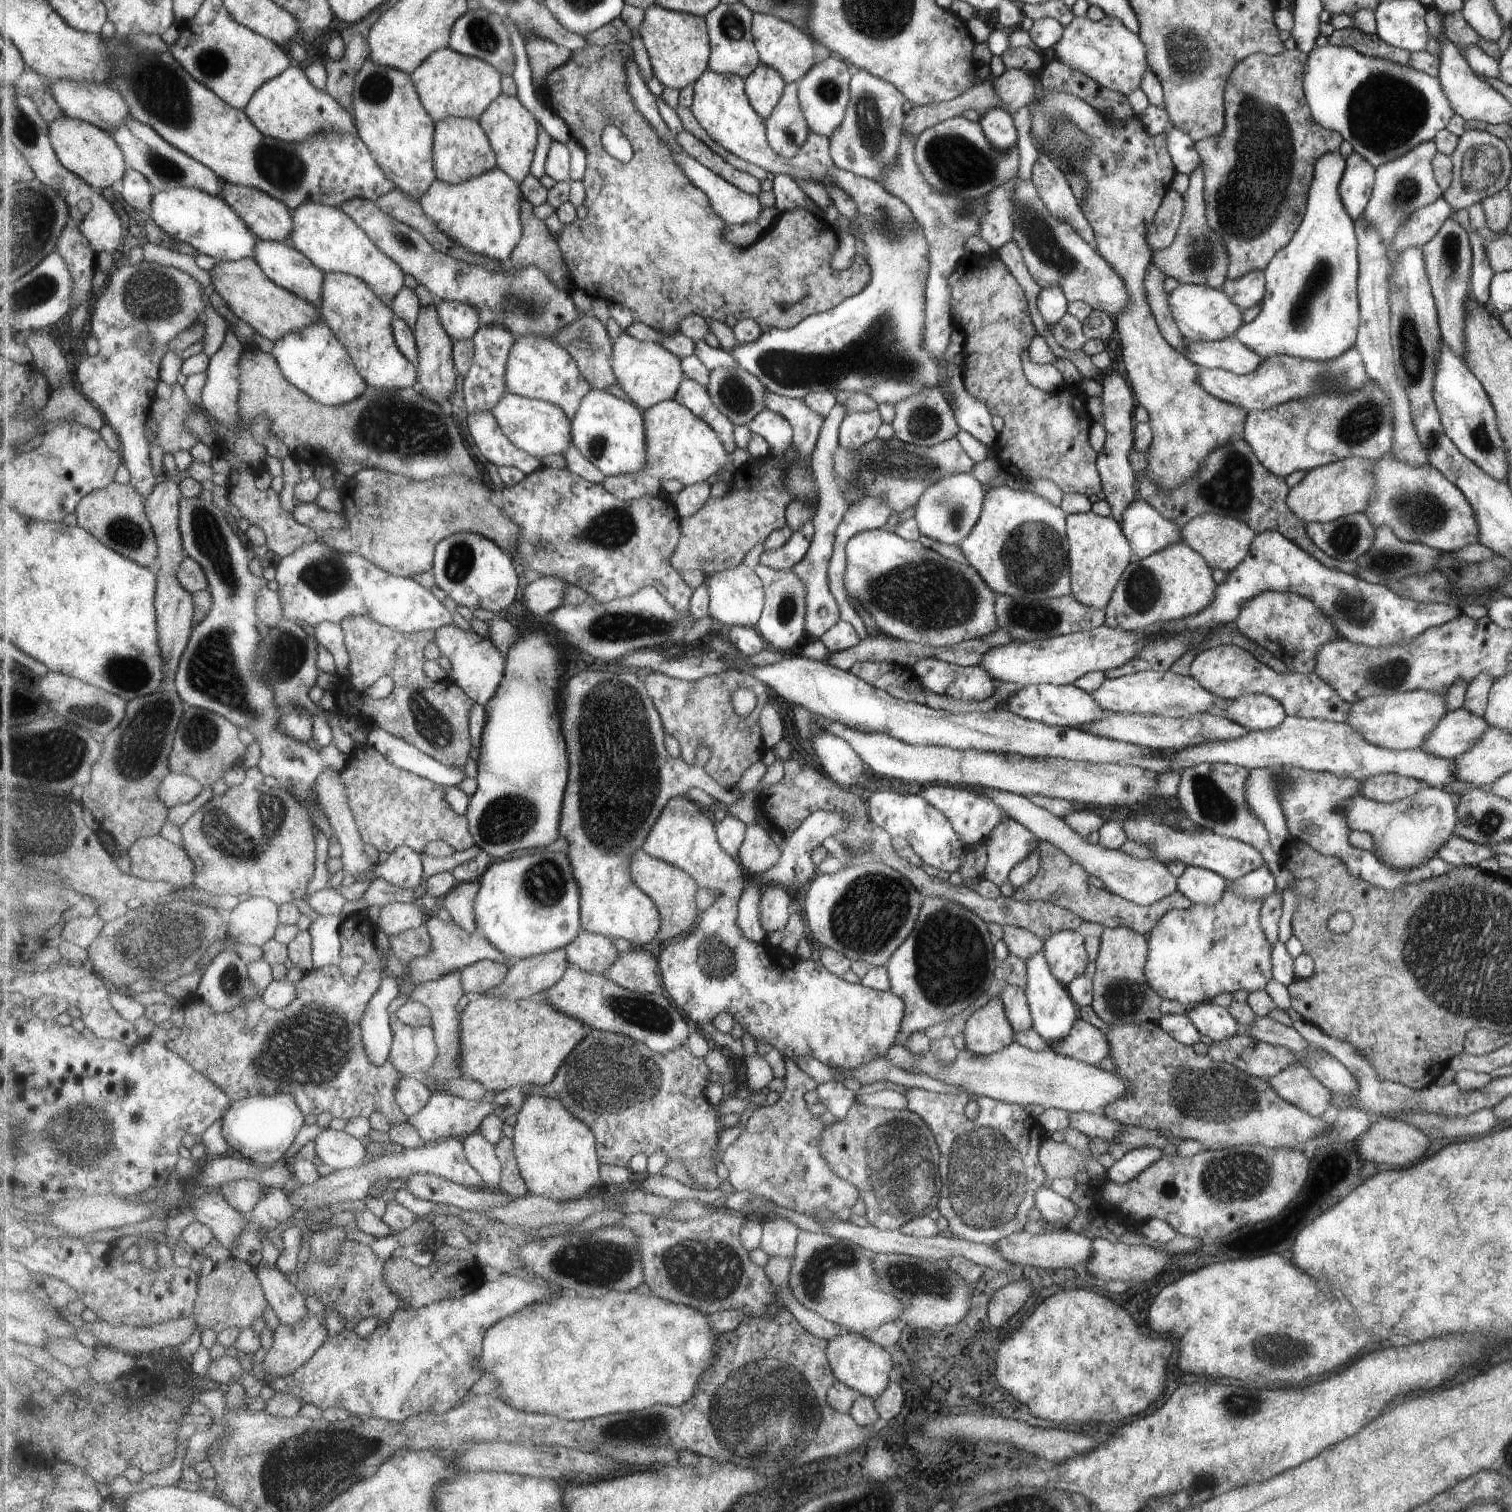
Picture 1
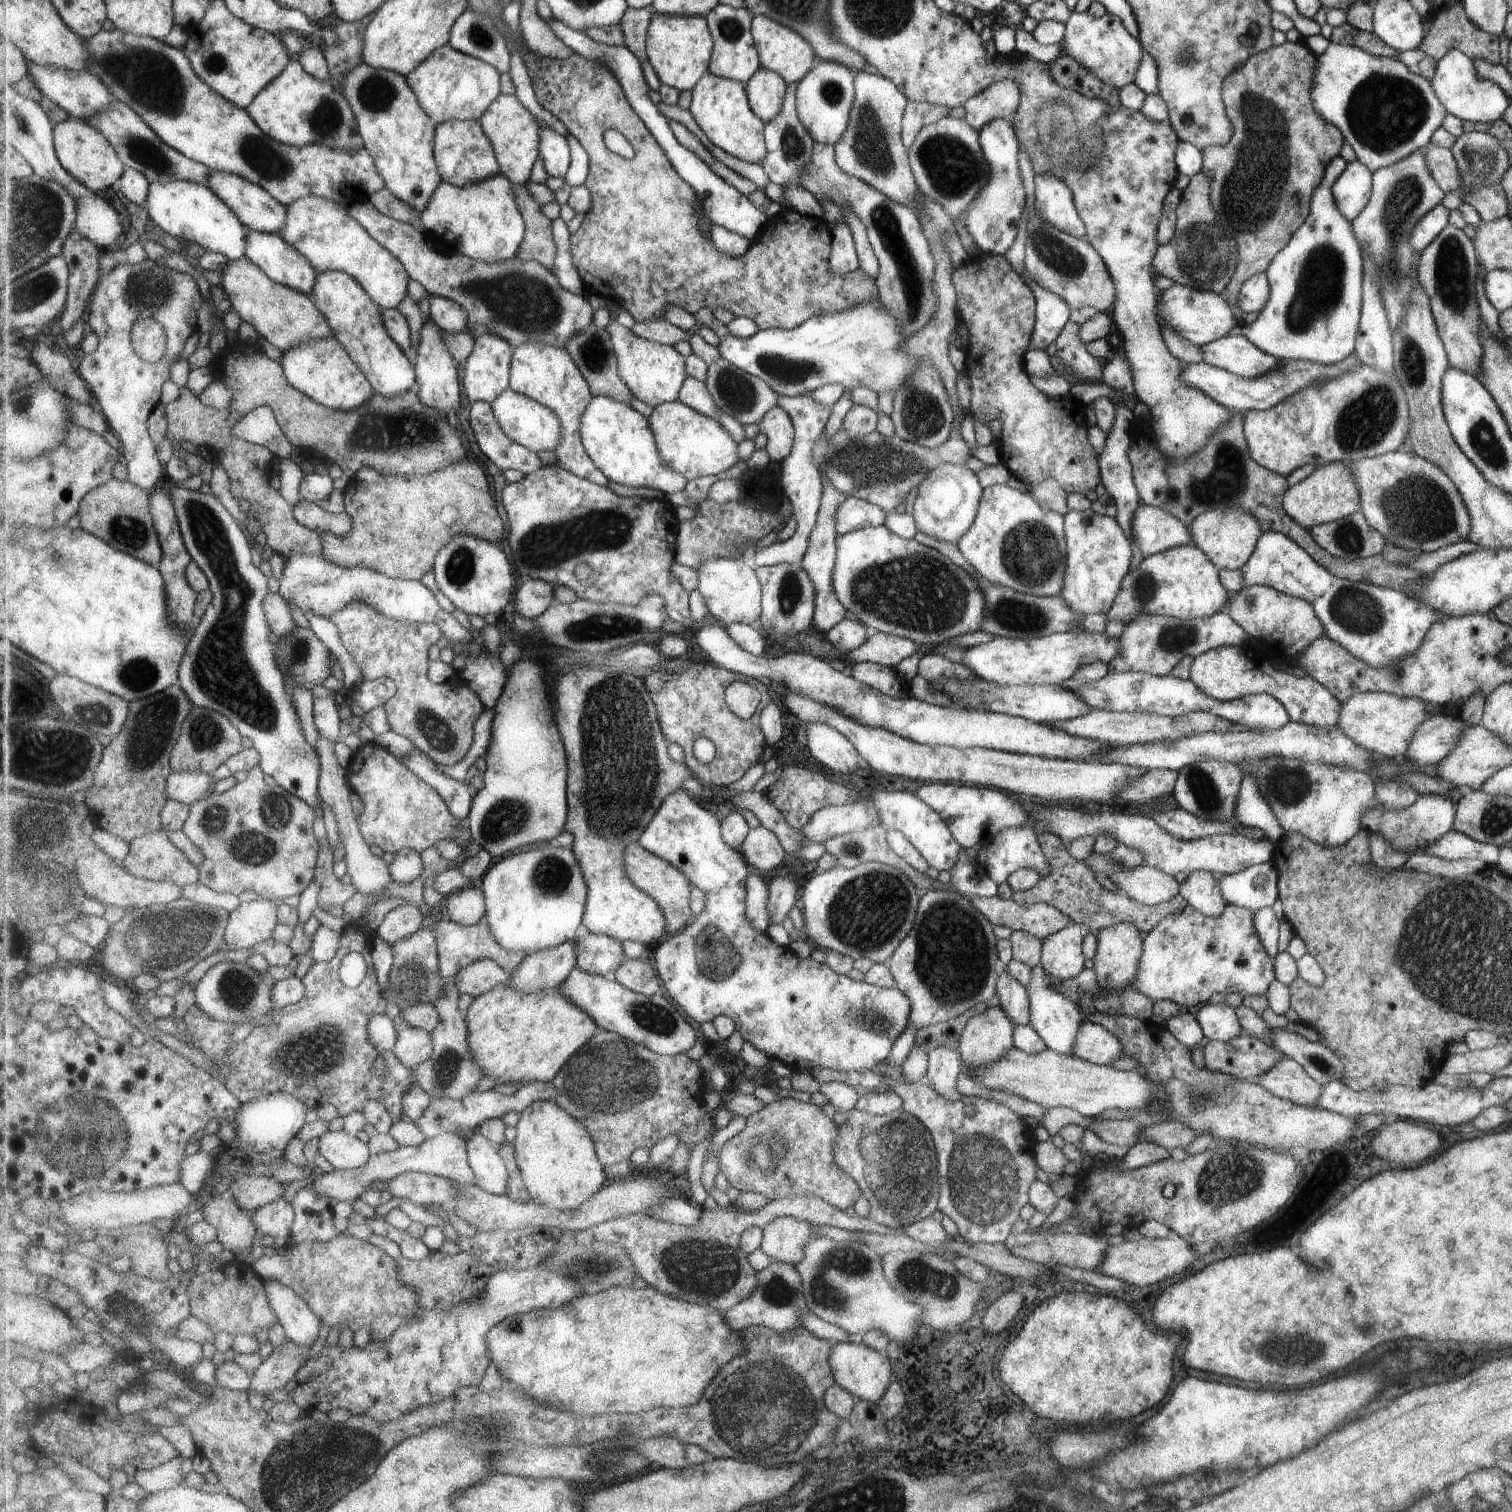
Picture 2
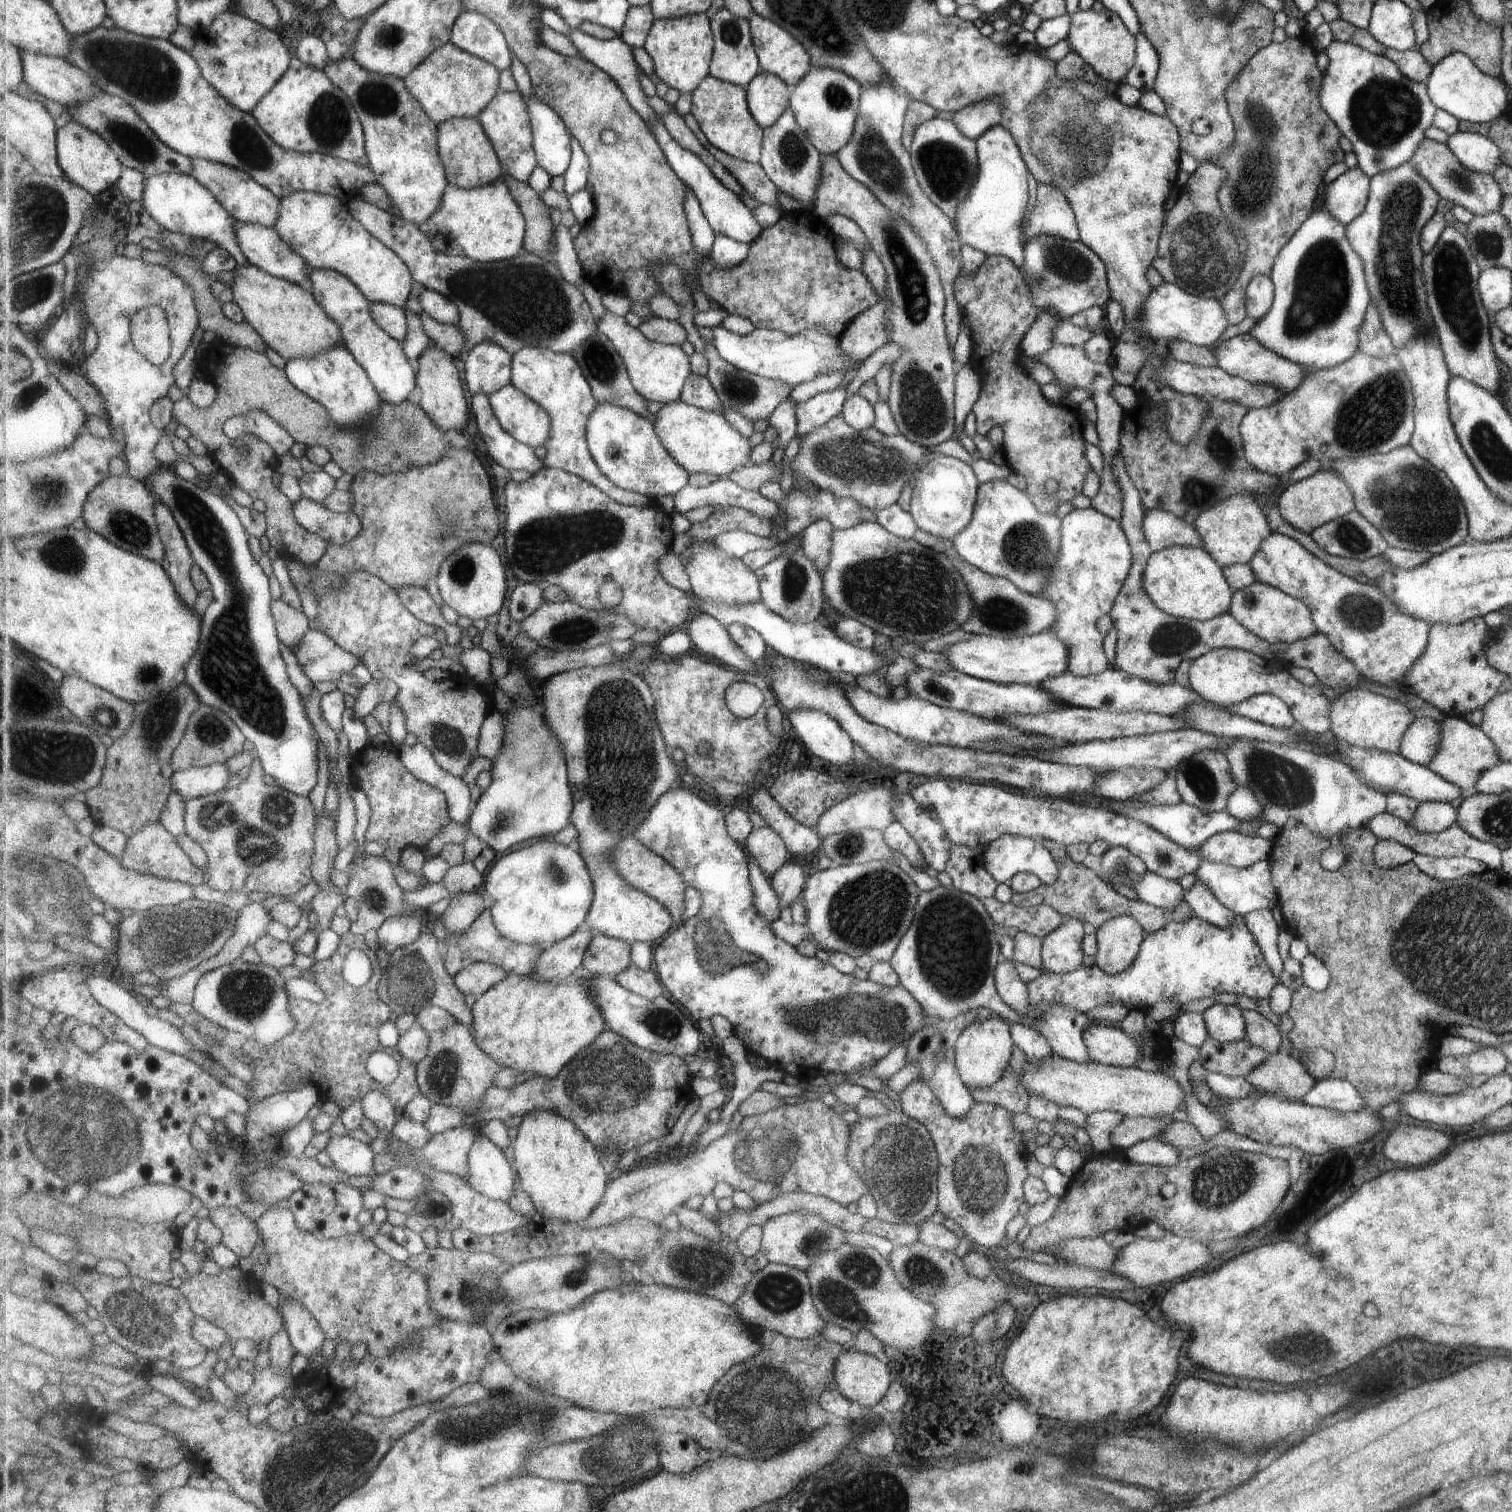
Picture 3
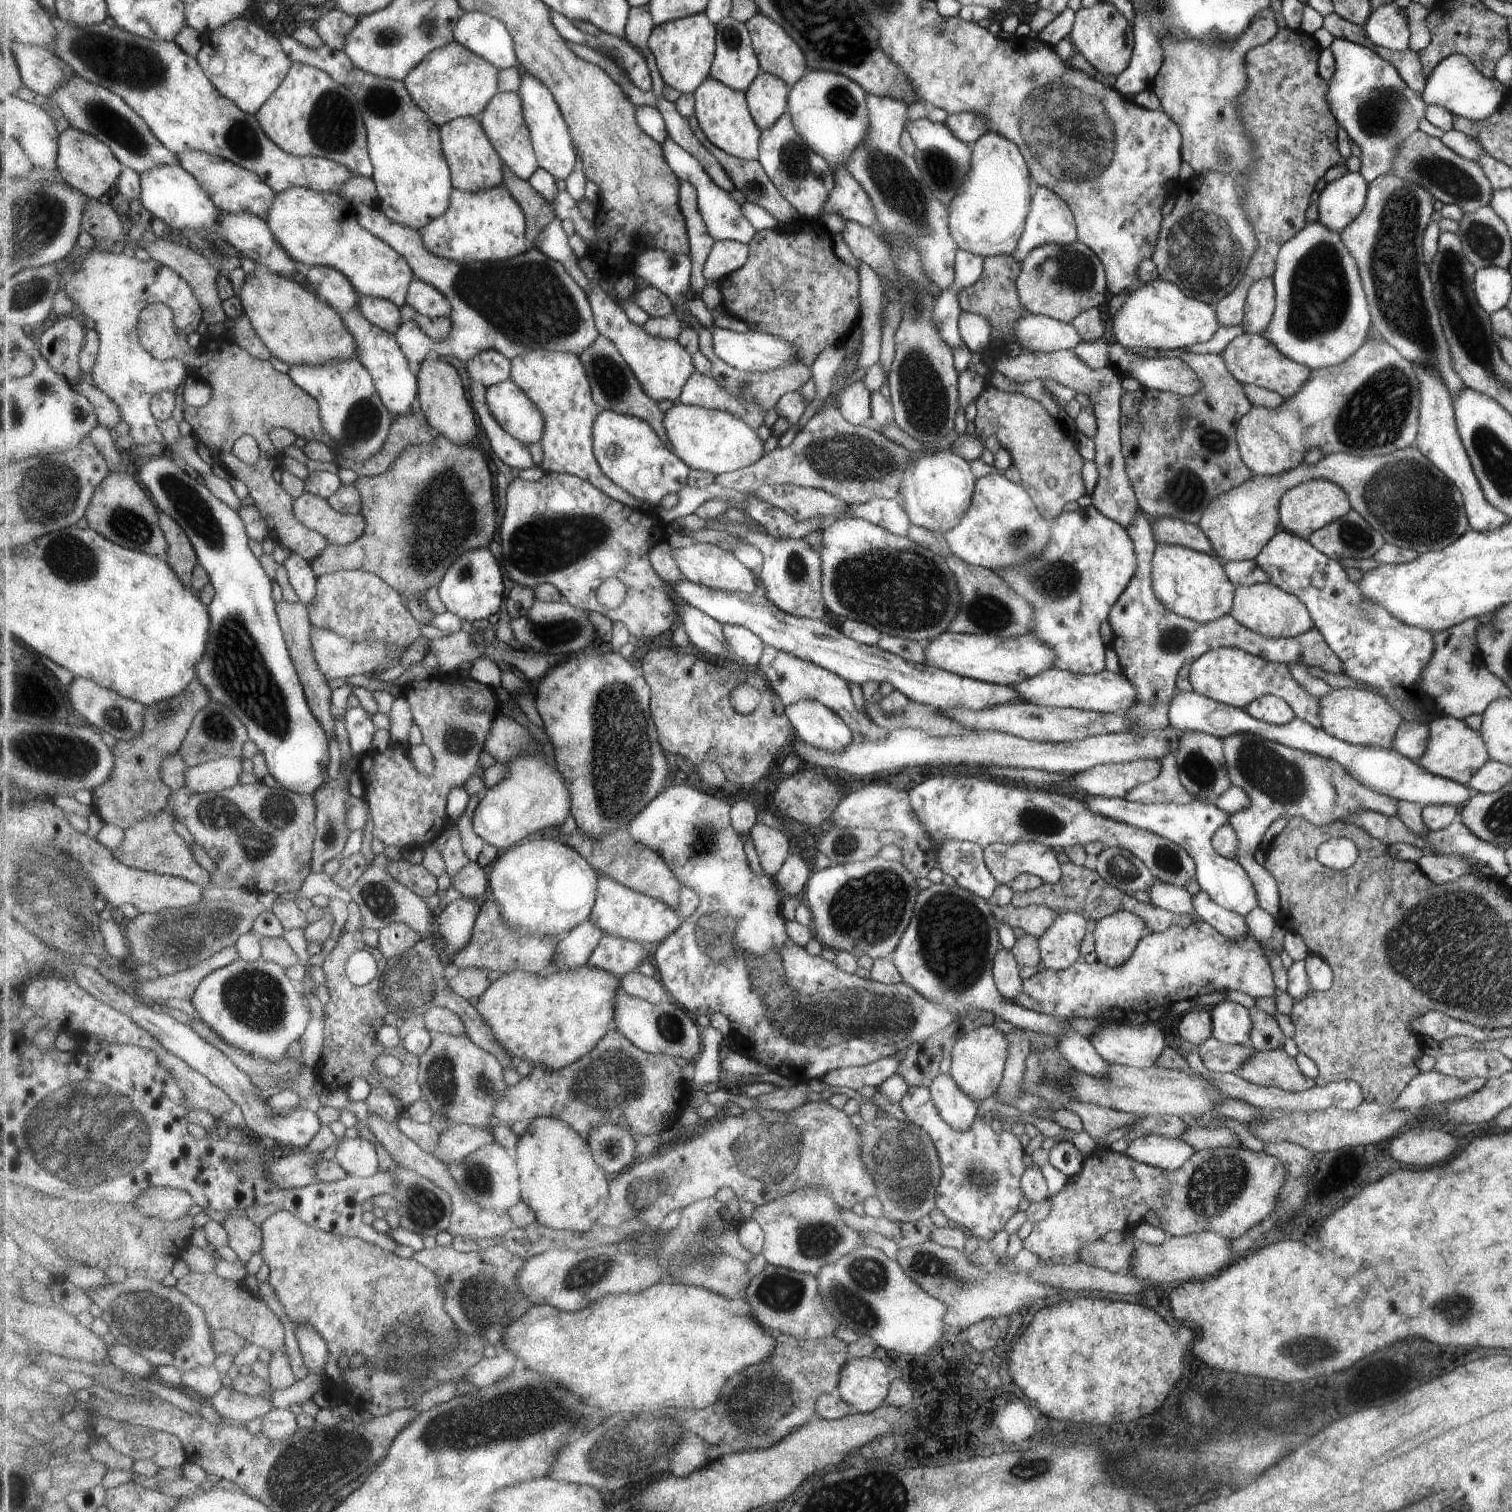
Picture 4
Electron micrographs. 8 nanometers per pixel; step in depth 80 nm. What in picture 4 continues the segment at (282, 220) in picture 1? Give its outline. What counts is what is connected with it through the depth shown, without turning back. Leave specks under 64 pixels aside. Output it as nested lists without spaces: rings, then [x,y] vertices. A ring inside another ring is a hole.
[[[185,151],[178,154],[180,166],[190,172],[200,181],[201,186],[216,201],[216,205],[223,211],[230,213],[250,212],[263,220],[268,220],[272,210],[276,192],[261,177],[253,171],[247,170],[234,162],[203,151]]]

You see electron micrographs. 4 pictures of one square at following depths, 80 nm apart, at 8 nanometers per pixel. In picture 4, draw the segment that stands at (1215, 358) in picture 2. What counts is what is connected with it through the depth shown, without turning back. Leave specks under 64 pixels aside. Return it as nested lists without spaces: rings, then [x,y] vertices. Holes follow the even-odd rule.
[[[1244,332],[1243,334],[1237,335],[1219,354],[1222,356],[1231,376],[1237,382],[1240,382],[1243,386],[1246,384],[1254,384],[1268,391],[1276,392],[1284,399],[1295,395],[1311,374],[1311,370],[1305,365],[1283,356],[1276,349],[1276,345],[1258,334]]]

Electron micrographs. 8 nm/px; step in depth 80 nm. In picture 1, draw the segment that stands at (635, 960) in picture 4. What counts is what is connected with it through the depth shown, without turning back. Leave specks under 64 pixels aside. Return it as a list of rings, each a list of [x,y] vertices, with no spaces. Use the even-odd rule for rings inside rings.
[[[582,928],[580,935],[564,949],[571,965],[577,965],[587,972],[602,973],[620,955],[611,940],[607,935],[595,934]]]

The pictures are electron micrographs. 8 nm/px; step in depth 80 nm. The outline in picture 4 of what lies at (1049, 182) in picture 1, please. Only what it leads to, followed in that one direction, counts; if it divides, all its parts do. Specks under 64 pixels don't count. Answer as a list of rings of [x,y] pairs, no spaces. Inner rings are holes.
[[[1038,186],[1032,196],[1029,214],[1025,219],[1024,234],[1016,244],[1016,250],[1011,256],[1021,262],[1025,255],[1033,248],[1039,247],[1040,244],[1055,243],[1068,245],[1076,240],[1076,221],[1068,204],[1061,200],[1051,189]]]

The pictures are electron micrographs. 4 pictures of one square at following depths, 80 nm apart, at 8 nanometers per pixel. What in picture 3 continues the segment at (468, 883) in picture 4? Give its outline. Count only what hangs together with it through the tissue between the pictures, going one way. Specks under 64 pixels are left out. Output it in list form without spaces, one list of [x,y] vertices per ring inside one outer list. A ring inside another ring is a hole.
[[[470,861],[451,866],[441,880],[450,894],[483,891],[486,877]]]

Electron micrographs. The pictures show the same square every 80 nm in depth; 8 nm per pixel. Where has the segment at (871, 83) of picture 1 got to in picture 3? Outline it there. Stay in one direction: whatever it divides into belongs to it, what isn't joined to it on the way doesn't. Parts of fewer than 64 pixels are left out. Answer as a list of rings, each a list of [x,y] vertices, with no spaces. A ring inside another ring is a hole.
[[[889,79],[874,85],[860,85],[860,88],[859,110],[857,110],[855,130],[852,132],[851,139],[844,144],[843,148],[835,156],[841,168],[850,177],[866,186],[875,195],[875,198],[887,208],[888,213],[905,219],[908,225],[921,237],[939,273],[941,290],[945,294],[945,316],[943,318],[945,318],[945,324],[949,326],[949,344],[954,346],[962,318],[958,304],[954,299],[954,282],[957,274],[961,271],[961,263],[963,263],[963,257],[960,253],[963,243],[948,216],[945,216],[945,213],[941,212],[941,209],[937,208],[937,205],[933,204],[932,200],[929,200],[929,197],[923,192],[918,182],[920,175],[914,162],[914,156],[910,150],[901,145],[901,124],[905,108],[908,105],[907,98],[897,92],[896,87]]]

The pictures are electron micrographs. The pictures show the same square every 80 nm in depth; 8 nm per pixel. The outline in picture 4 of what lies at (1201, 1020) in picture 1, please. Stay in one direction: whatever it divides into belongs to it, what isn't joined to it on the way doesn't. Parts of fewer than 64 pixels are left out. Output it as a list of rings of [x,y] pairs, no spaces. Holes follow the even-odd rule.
[[[1228,999],[1209,1008],[1212,1021],[1212,1037],[1230,1045],[1247,1045],[1251,1030],[1249,1011]]]

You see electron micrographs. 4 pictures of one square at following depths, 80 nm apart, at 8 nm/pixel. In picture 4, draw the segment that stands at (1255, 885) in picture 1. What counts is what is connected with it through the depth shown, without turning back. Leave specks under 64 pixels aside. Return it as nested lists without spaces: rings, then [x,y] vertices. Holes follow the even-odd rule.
[[[1089,795],[1085,798],[1086,807],[1101,816],[1111,820],[1133,825],[1138,829],[1155,833],[1165,837],[1185,849],[1196,863],[1195,880],[1200,890],[1206,892],[1218,905],[1231,912],[1245,916],[1253,907],[1257,907],[1258,898],[1256,890],[1251,884],[1246,870],[1235,860],[1226,859],[1217,854],[1212,847],[1211,838],[1220,826],[1228,823],[1230,814],[1215,805],[1191,802],[1176,805],[1175,803],[1147,803],[1141,804],[1129,802],[1115,797],[1102,797],[1101,795]]]

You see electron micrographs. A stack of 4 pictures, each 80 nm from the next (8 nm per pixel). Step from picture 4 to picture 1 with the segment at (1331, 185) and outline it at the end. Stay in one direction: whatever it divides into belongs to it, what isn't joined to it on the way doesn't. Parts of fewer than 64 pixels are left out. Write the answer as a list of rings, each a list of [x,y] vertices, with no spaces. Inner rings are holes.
[[[1352,151],[1344,159],[1345,170],[1340,180],[1339,193],[1345,212],[1355,221],[1368,204],[1375,182],[1375,169],[1364,157]]]

